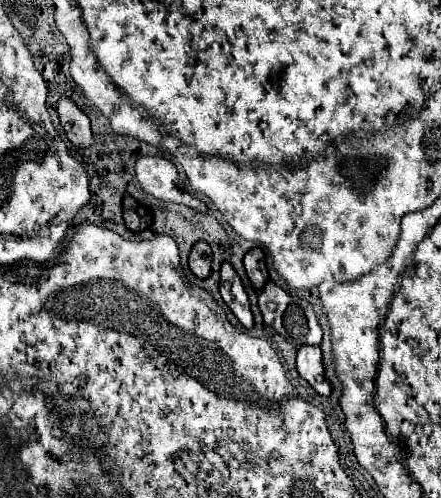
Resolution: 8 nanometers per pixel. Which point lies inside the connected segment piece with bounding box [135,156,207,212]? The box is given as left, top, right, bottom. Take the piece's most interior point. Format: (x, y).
(159, 177)

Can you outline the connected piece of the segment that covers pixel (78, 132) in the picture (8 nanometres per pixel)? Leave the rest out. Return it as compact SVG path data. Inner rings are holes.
M61 98L57 102L57 112L59 112L59 120L61 126L67 134L67 138L75 144L75 146L89 146L93 142L93 134L91 134L91 126L89 126L89 118L85 116L83 110L79 110L75 106L73 100L69 98Z

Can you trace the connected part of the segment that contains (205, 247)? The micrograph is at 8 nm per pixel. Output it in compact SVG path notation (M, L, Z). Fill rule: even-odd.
M197 242L189 254L189 268L197 278L211 274L211 248L207 242Z

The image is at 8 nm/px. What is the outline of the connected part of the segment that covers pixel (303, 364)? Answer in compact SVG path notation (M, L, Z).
M301 346L299 348L299 352L297 352L297 372L319 394L329 396L331 384L327 382L325 372L323 372L323 360L321 360L321 348L319 346Z

